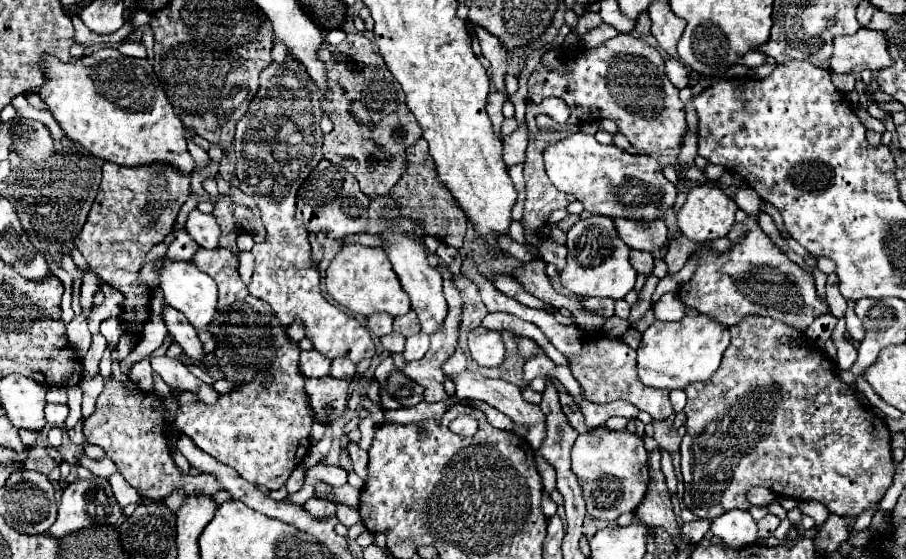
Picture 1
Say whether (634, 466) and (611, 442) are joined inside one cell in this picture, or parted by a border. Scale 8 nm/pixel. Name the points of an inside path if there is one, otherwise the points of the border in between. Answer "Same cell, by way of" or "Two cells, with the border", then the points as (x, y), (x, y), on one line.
Same cell, by way of (622, 456)

